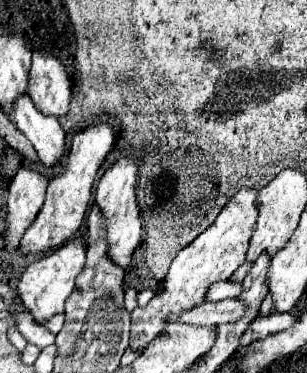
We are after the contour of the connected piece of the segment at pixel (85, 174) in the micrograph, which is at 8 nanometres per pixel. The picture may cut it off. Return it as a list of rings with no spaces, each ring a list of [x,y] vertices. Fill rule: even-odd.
[[[94,122],[94,124],[74,132],[72,146],[70,146],[70,152],[66,154],[62,172],[50,180],[48,192],[46,192],[46,202],[40,208],[34,224],[22,236],[20,250],[24,254],[56,248],[56,246],[68,242],[78,232],[78,228],[82,226],[84,214],[88,210],[96,172],[98,172],[100,164],[104,162],[106,154],[112,150],[112,146],[116,142],[116,134],[118,132],[110,122]]]

